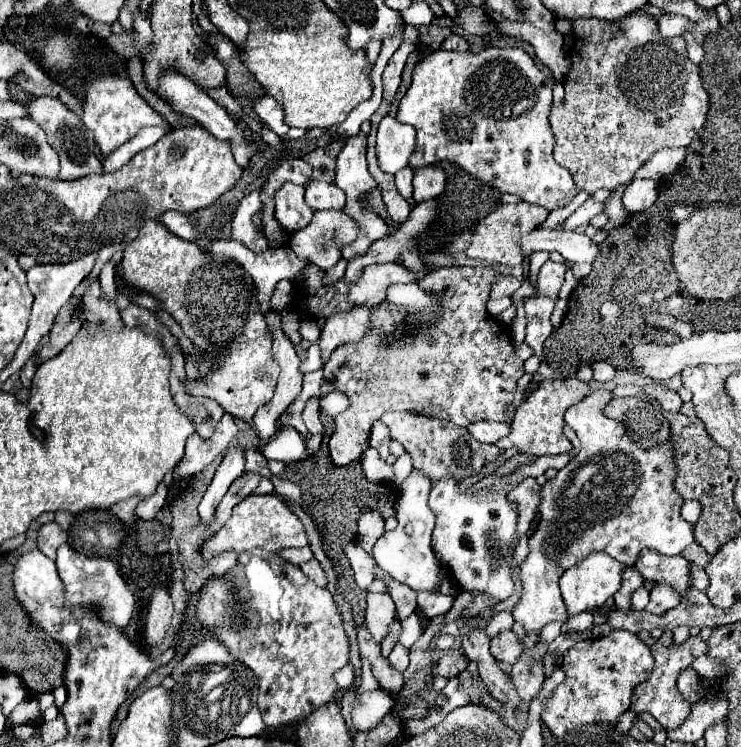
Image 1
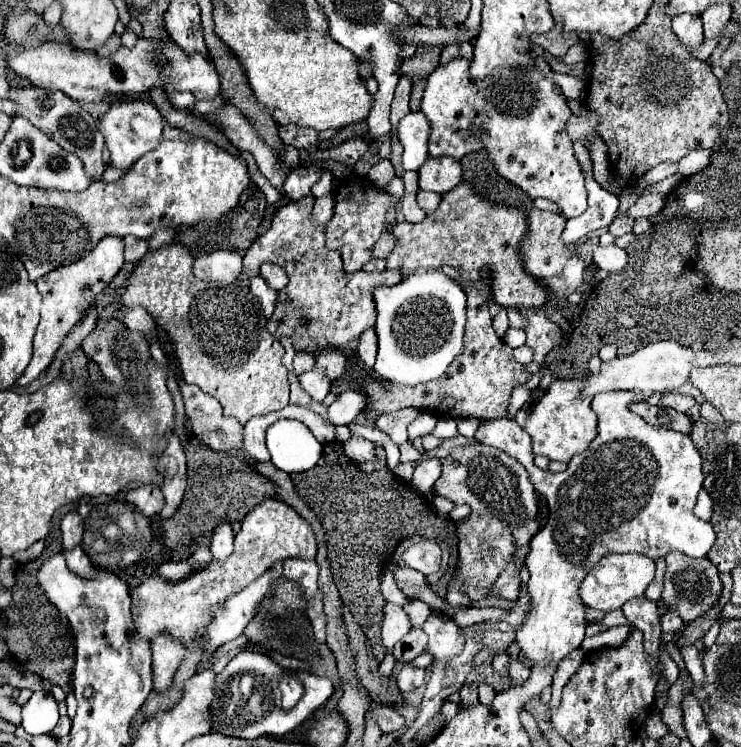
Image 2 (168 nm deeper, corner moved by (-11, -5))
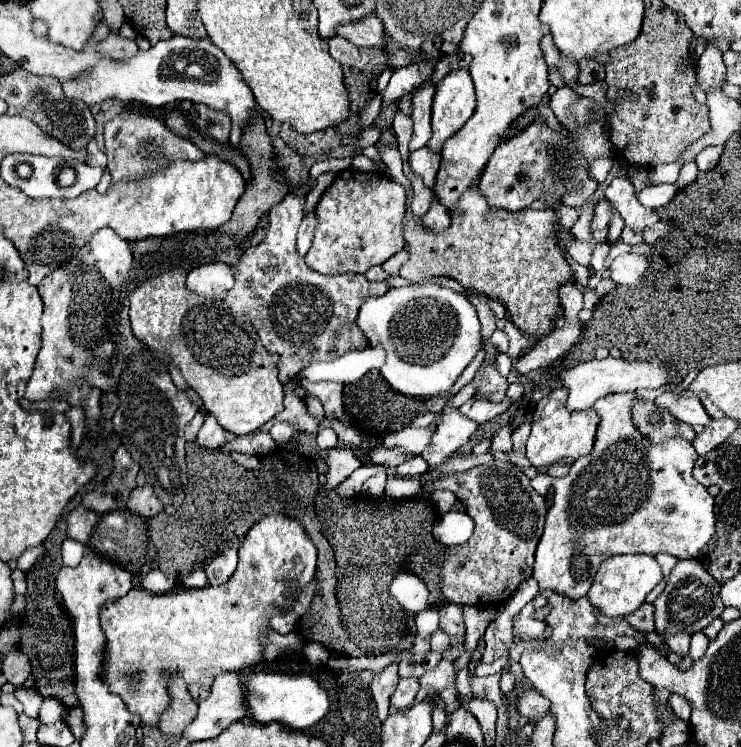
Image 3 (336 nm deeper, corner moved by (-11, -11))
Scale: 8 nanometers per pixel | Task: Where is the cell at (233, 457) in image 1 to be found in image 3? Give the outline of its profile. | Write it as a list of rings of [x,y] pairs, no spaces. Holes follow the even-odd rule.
[[[229,548],[205,566],[205,574],[207,574],[211,586],[219,586],[219,584],[225,584],[231,578],[235,568],[237,568],[237,550]]]

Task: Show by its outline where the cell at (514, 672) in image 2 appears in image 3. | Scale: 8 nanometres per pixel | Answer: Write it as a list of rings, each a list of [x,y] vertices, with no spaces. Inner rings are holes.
[[[529,690],[519,696],[519,712],[531,722],[539,722],[545,714],[549,714],[549,704],[537,690]]]

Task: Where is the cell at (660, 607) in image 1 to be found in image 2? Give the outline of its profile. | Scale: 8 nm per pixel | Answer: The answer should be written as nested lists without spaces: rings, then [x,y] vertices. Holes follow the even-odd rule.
[[[667,610],[663,616],[661,616],[661,628],[663,628],[663,632],[673,632],[673,634],[677,634],[677,632],[681,632],[683,630],[683,620],[679,618],[679,614],[675,614],[675,610]]]

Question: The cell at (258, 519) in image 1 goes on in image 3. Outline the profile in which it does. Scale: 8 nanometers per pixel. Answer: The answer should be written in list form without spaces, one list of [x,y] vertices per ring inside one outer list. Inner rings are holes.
[[[271,514],[247,532],[245,542],[238,550],[238,559],[235,574],[227,584],[219,588],[205,586],[169,594],[131,590],[123,598],[105,602],[101,606],[101,628],[107,638],[107,662],[103,668],[103,680],[109,684],[113,694],[119,694],[123,698],[131,712],[137,712],[141,716],[143,724],[157,726],[161,712],[169,708],[171,694],[169,686],[163,684],[163,674],[179,674],[187,686],[201,684],[203,688],[209,688],[219,672],[247,670],[263,660],[263,634],[271,632],[269,618],[277,610],[277,606],[291,610],[299,590],[313,580],[317,548],[297,520],[289,520],[281,514]],[[133,676],[139,676],[137,684],[133,684]]]

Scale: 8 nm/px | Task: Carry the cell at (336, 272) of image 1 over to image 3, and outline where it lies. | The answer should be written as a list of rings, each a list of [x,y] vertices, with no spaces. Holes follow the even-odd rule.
[[[355,168],[339,172],[317,202],[315,216],[317,228],[305,262],[321,274],[363,274],[405,246],[405,188],[383,172],[359,172]]]

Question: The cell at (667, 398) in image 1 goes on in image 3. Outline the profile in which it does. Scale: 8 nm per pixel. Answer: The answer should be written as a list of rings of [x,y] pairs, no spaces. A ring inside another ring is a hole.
[[[677,396],[671,404],[669,404],[669,412],[681,420],[687,422],[691,426],[701,424],[707,426],[711,422],[711,416],[705,412],[701,400],[697,396]]]

